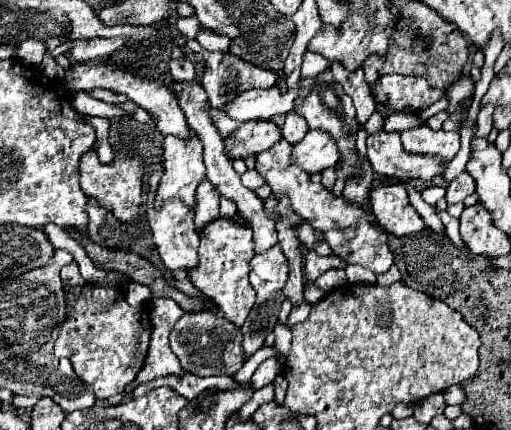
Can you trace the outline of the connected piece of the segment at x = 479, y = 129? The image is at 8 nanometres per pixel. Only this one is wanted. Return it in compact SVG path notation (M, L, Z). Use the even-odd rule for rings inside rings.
M484 106L478 114L478 120L476 120L476 132L474 132L474 138L488 138L490 130L492 130L492 112L494 112L494 106Z

